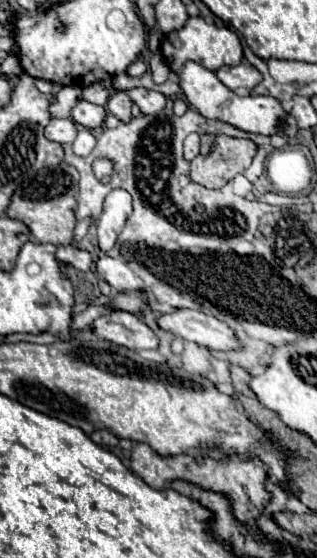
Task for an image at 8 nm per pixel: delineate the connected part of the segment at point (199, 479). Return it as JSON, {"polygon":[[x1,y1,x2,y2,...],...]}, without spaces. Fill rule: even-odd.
{"polygon":[[136,443,132,449,132,457,130,457,130,469,134,475,138,475,144,483,148,483,154,489,164,489,166,485,170,485,176,479,182,481,190,481,206,491,214,491,224,495,230,501,232,513,236,517,236,521,240,525,244,525,250,535,258,541,262,539,262,531,258,529,258,517,262,515,264,507,268,505,268,501,272,499,272,493,266,489,266,481,268,475,266,471,256,463,256,461,242,461,232,457,230,463,224,461,214,461,210,457,202,457,202,459,194,459,190,455,174,455,174,457,162,457,156,455,156,451,152,451,148,445,144,443]]}

